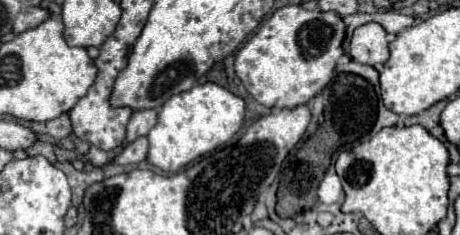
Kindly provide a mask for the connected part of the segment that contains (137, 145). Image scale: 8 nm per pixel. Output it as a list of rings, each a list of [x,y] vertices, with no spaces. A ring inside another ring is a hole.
[[[139,137],[133,143],[127,143],[123,153],[114,159],[117,165],[131,165],[131,163],[141,163],[147,159],[147,137]]]

